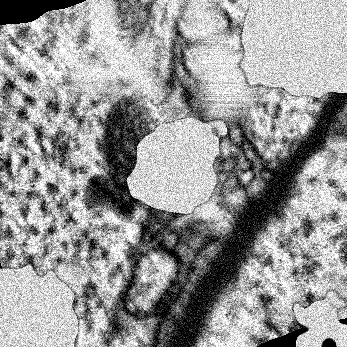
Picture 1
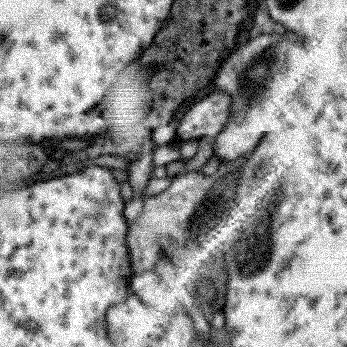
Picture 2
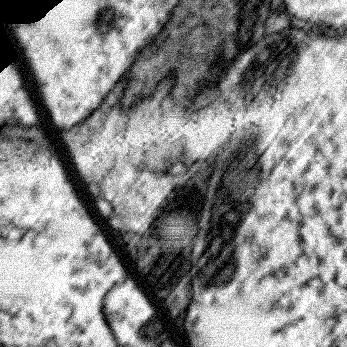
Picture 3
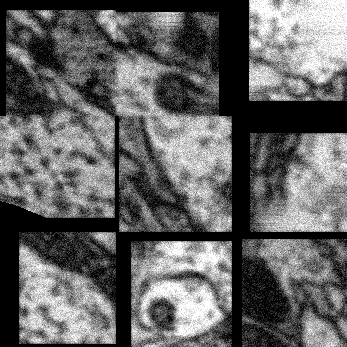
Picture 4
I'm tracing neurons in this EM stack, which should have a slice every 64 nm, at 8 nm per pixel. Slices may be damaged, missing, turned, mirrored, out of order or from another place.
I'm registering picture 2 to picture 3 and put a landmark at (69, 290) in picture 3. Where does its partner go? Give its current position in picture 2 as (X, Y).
(63, 307)

